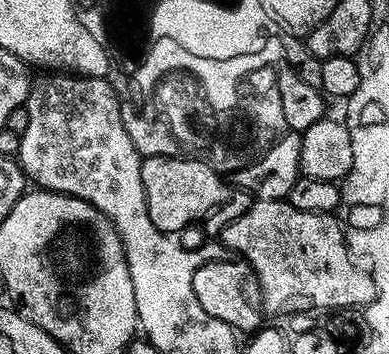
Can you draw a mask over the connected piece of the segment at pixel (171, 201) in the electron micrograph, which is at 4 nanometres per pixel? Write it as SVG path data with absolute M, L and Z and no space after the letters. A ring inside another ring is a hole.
M183 155L179 157L145 157L141 160L142 167L142 187L146 191L146 207L150 211L150 219L154 227L158 227L169 235L179 234L179 229L184 229L187 225L201 225L208 235L219 234L238 215L248 212L250 204L249 194L240 188L235 187L231 180L224 181L219 172L204 159L193 159Z

